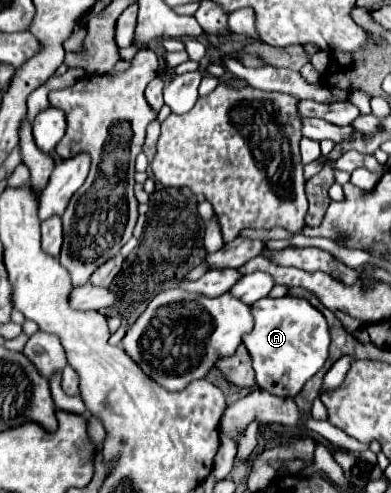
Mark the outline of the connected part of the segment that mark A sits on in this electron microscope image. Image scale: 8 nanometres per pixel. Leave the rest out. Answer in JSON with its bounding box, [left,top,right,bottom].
[243,296,329,396]

